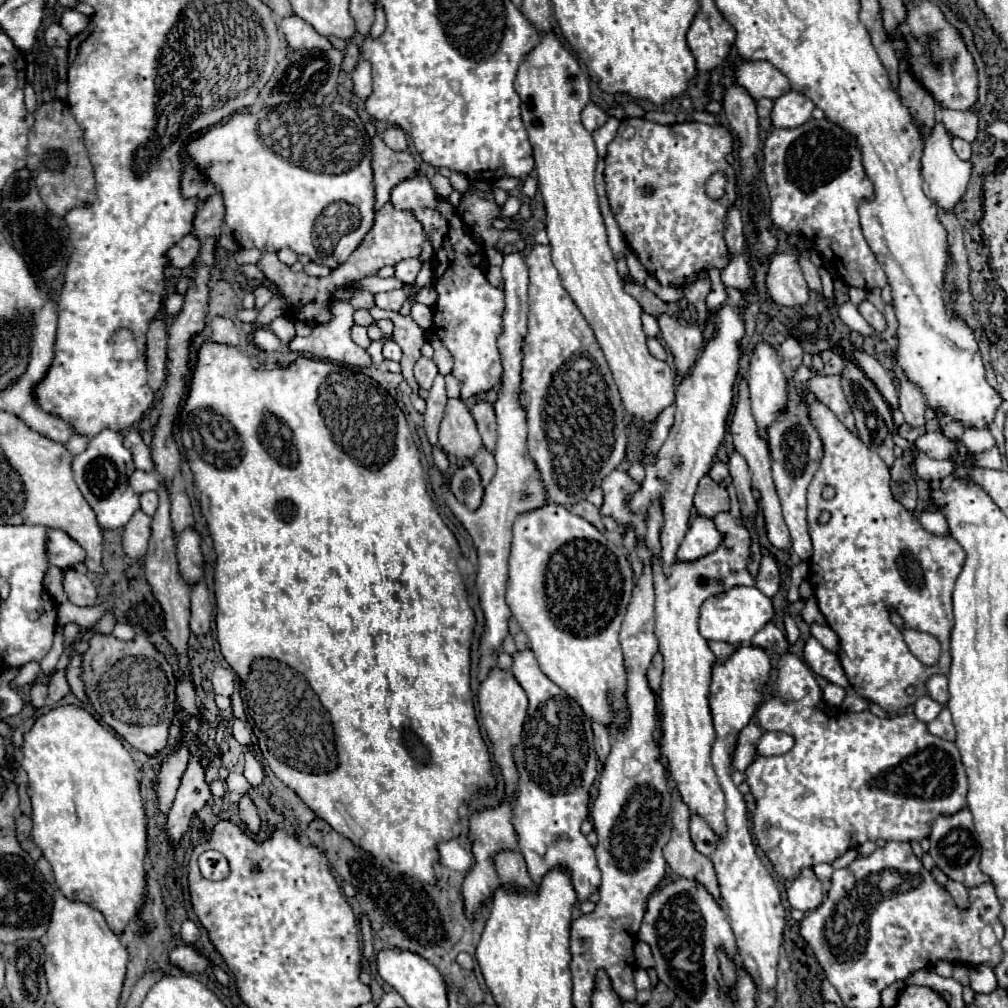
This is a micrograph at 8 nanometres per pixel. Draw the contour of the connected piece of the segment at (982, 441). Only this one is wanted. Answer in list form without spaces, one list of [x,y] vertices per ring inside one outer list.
[[[962,426],[962,442],[970,452],[982,452],[992,448],[996,442],[988,428],[976,428],[976,426]]]

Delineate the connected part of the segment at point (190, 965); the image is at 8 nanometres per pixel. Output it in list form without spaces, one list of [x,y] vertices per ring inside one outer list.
[[[178,946],[178,948],[174,948],[172,954],[170,954],[170,960],[176,966],[190,972],[190,974],[192,972],[204,972],[208,968],[208,964],[210,964],[210,960],[204,954],[200,954],[194,946]]]

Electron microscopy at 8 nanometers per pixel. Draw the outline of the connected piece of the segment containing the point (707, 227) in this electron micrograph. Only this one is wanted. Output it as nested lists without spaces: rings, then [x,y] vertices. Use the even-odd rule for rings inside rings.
[[[624,118],[618,126],[616,138],[608,144],[606,156],[606,192],[610,210],[630,246],[638,256],[640,264],[654,276],[662,286],[686,286],[702,276],[710,268],[726,268],[728,248],[724,242],[726,214],[738,200],[738,174],[726,162],[726,156],[734,150],[732,134],[716,124],[708,126],[702,122],[684,122],[662,126],[646,118]],[[714,172],[726,172],[728,188],[722,200],[708,198],[704,184]]]

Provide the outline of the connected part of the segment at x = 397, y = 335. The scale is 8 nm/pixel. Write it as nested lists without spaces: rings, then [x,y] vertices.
[[[377,306],[369,309],[369,313],[373,320],[378,318],[390,318],[394,322],[394,342],[400,344],[402,348],[402,360],[400,360],[400,366],[402,366],[402,376],[404,380],[410,384],[413,393],[418,395],[419,386],[414,380],[414,364],[418,362],[418,358],[422,356],[420,354],[420,348],[426,344],[426,336],[424,336],[424,330],[412,320],[412,316],[400,316],[398,312],[383,310]]]

